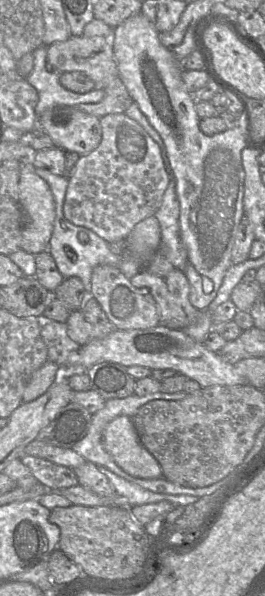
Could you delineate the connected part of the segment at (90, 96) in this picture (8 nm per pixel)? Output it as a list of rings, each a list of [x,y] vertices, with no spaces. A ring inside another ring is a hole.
[[[41,46],[33,52],[34,67],[31,74],[26,78],[39,96],[38,104],[35,108],[37,118],[49,108],[56,106],[78,106],[83,103],[100,102],[105,91],[102,88],[95,88],[84,94],[79,94],[67,90],[60,83],[58,72],[49,72],[47,65],[47,47]]]

